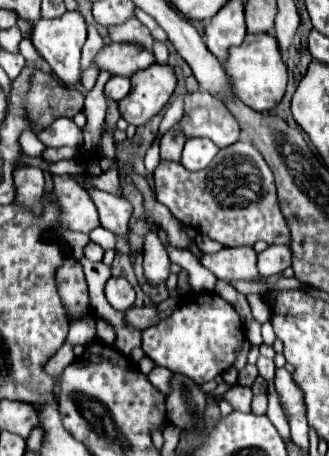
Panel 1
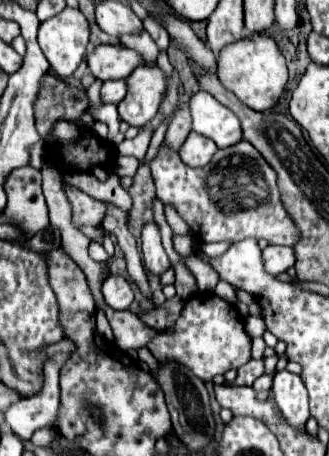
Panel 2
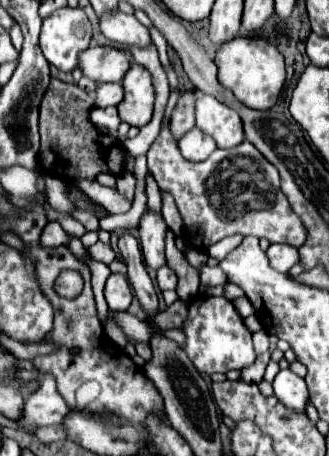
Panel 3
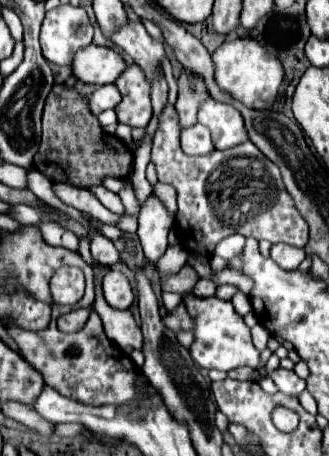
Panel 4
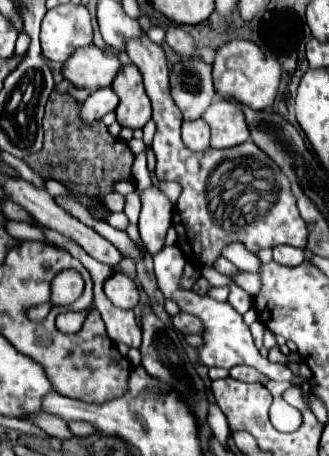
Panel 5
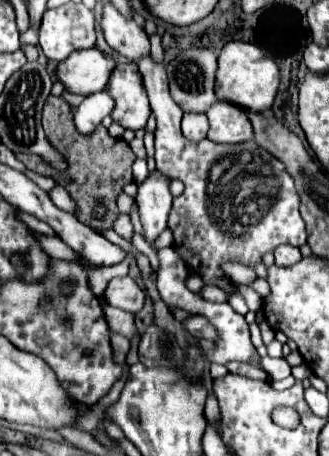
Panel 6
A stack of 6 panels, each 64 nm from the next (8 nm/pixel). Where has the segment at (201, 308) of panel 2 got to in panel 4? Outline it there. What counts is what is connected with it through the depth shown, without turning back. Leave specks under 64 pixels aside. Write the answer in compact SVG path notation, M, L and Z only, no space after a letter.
M188 294L188 308L190 308L190 316L196 322L196 328L194 328L196 340L190 348L190 354L196 364L200 364L206 370L216 368L216 370L228 372L238 366L250 366L250 368L260 368L262 372L266 372L266 368L260 364L260 352L252 344L250 328L244 324L242 316L236 314L232 302L220 300L216 296L198 298L194 294Z

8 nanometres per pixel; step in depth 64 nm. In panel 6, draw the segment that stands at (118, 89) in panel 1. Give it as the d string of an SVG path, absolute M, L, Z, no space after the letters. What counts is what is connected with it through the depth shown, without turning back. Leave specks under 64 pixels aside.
M102 90L84 98L84 102L74 112L74 124L80 134L92 134L104 116L112 112L114 100Z

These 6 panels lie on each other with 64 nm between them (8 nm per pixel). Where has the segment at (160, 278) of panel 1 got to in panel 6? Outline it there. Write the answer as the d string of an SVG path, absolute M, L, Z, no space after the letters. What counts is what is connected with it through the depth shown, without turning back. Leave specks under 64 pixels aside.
M158 170L150 172L148 178L138 186L136 204L140 210L140 222L144 226L144 236L148 242L154 242L156 236L164 232L172 208L170 178Z

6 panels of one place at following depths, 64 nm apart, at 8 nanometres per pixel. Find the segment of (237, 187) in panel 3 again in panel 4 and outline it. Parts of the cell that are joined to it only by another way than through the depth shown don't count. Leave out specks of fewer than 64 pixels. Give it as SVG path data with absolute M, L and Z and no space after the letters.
M166 102L162 114L158 116L158 130L154 134L152 144L152 162L158 170L158 180L164 184L172 184L178 192L178 214L176 214L176 230L180 238L180 246L196 256L210 258L216 244L224 240L230 234L242 234L246 238L254 240L268 240L270 244L290 244L296 248L304 248L308 242L308 224L300 216L300 212L294 206L292 196L282 184L282 176L278 166L270 160L248 140L244 144L238 144L230 150L212 150L204 156L188 156L180 148L180 122L176 116L176 110L172 104Z

